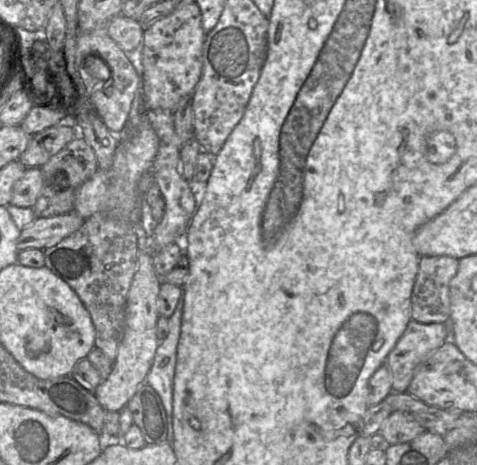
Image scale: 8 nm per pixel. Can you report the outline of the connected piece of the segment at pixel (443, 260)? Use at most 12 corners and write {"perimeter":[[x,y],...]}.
{"perimeter":[[420,257],[411,319],[447,323],[459,260]]}

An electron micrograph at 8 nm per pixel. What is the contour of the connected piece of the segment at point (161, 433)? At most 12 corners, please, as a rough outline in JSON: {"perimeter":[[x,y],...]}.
{"perimeter":[[142,384],[127,404],[146,444],[167,442],[158,393]]}

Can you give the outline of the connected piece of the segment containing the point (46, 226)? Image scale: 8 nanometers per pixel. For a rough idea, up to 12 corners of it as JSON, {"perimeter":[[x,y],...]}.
{"perimeter":[[75,211],[36,218],[21,230],[17,249],[44,250],[78,230]]}

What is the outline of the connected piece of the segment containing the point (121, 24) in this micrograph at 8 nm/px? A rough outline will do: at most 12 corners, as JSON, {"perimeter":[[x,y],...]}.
{"perimeter":[[122,14],[107,26],[126,53],[142,43],[145,26]]}

